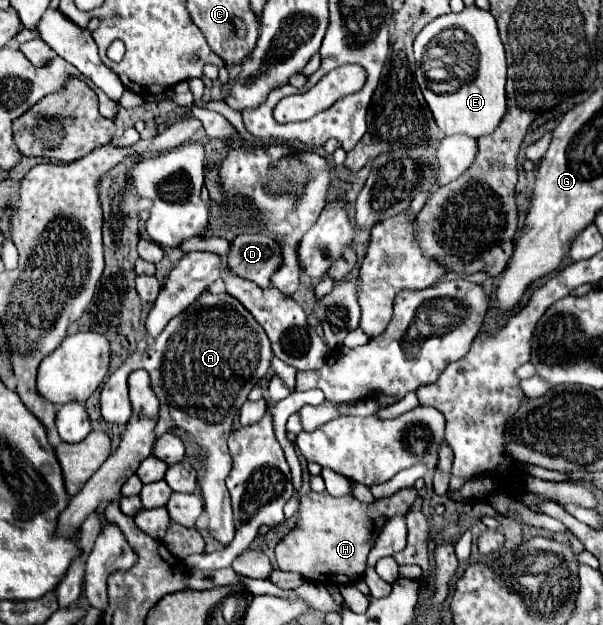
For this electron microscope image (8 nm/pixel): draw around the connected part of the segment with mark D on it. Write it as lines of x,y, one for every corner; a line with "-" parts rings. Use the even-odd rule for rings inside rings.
238,234
230,242
228,270
260,288
270,288
270,276
282,262
280,246
264,234

